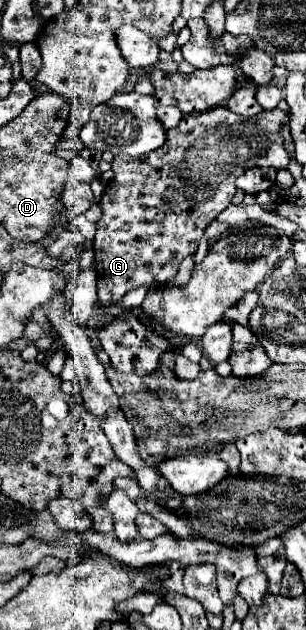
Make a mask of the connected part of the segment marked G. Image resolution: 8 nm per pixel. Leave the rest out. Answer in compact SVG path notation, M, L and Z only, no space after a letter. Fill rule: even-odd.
M217 107L215 111L207 111L203 115L183 115L183 119L179 121L177 127L167 129L167 143L163 147L159 147L159 151L151 151L151 155L143 155L139 159L127 159L127 155L117 155L111 161L111 167L115 171L115 179L109 181L105 185L103 197L101 197L101 211L103 217L97 223L97 235L93 239L93 251L95 251L95 271L97 271L97 295L101 303L115 303L119 301L127 291L137 289L137 287L155 287L157 283L165 283L167 279L173 279L177 275L179 263L187 257L193 255L197 251L197 243L203 237L207 225L219 215L219 211L223 211L223 207L231 205L231 199L235 195L235 173L241 173L249 167L257 167L257 165L267 165L267 167L275 167L275 169L285 169L289 163L289 155L283 149L283 139L279 137L279 125L289 123L289 115L283 115L279 109L271 109L271 111L261 111L255 117L241 117L231 113L227 107Z

